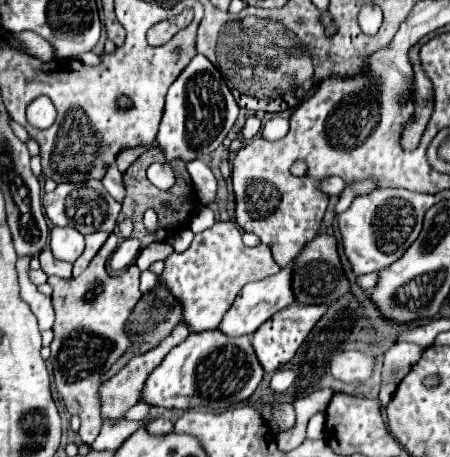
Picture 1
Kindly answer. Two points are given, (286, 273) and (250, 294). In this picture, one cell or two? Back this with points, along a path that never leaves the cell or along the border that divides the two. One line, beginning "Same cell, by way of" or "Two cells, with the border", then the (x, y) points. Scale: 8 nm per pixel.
Same cell, by way of (271, 293)

